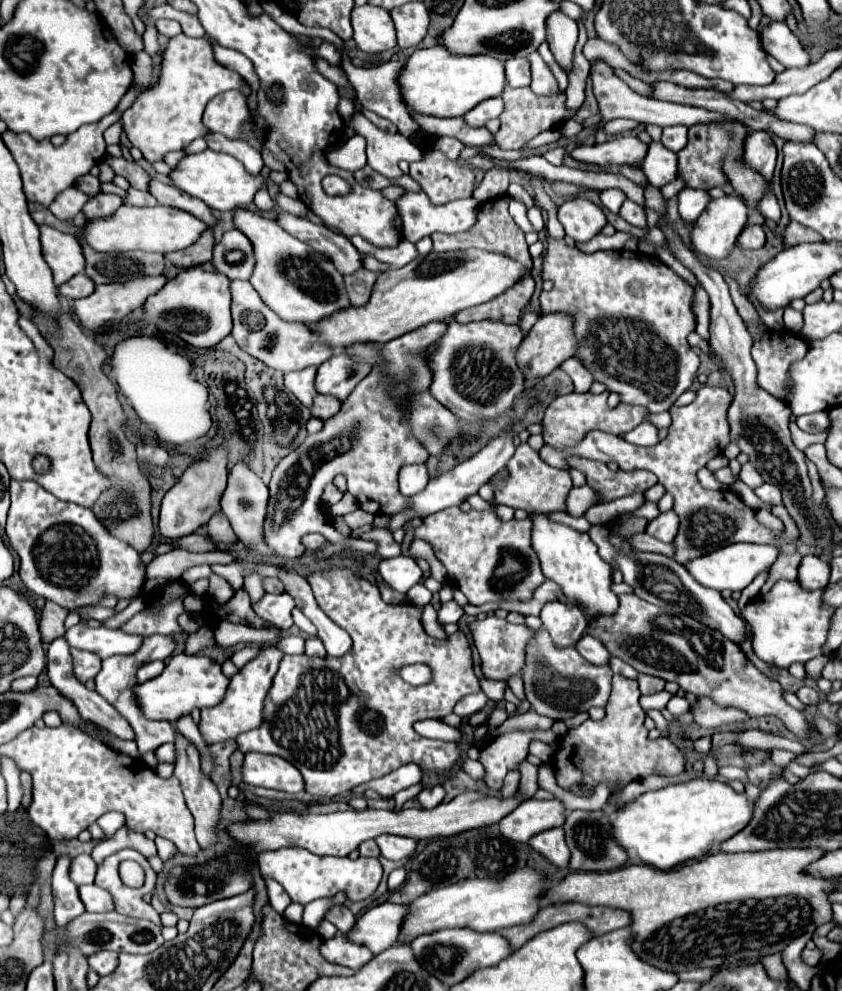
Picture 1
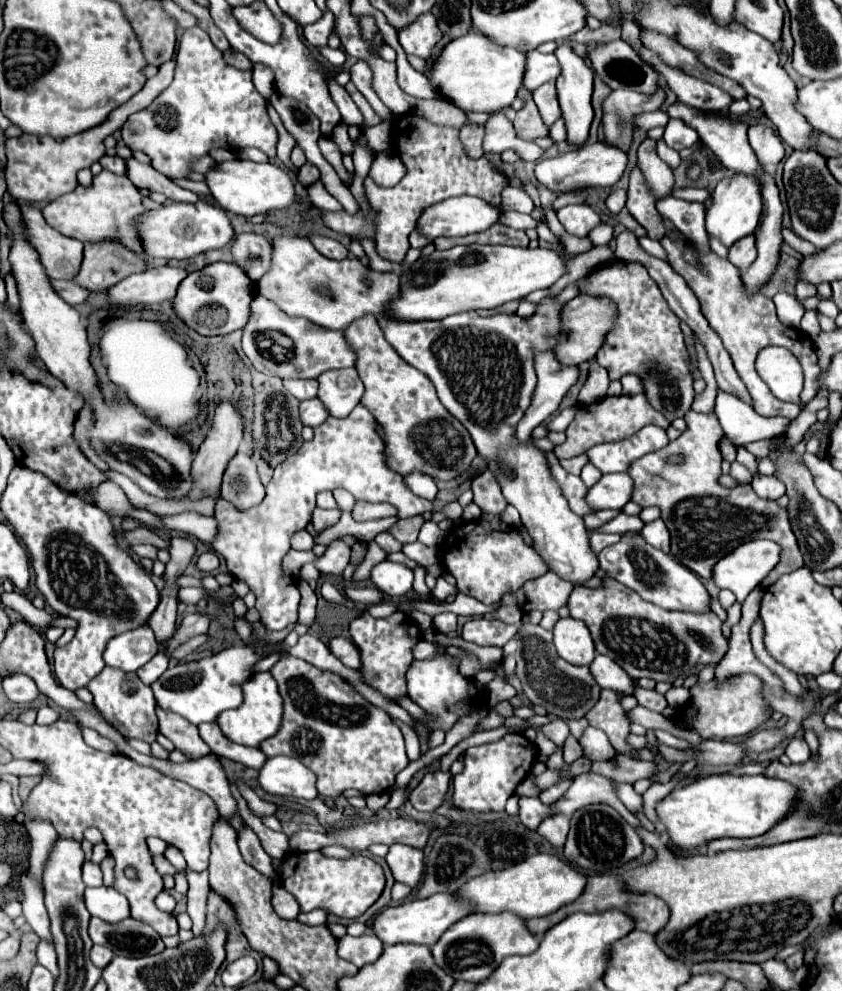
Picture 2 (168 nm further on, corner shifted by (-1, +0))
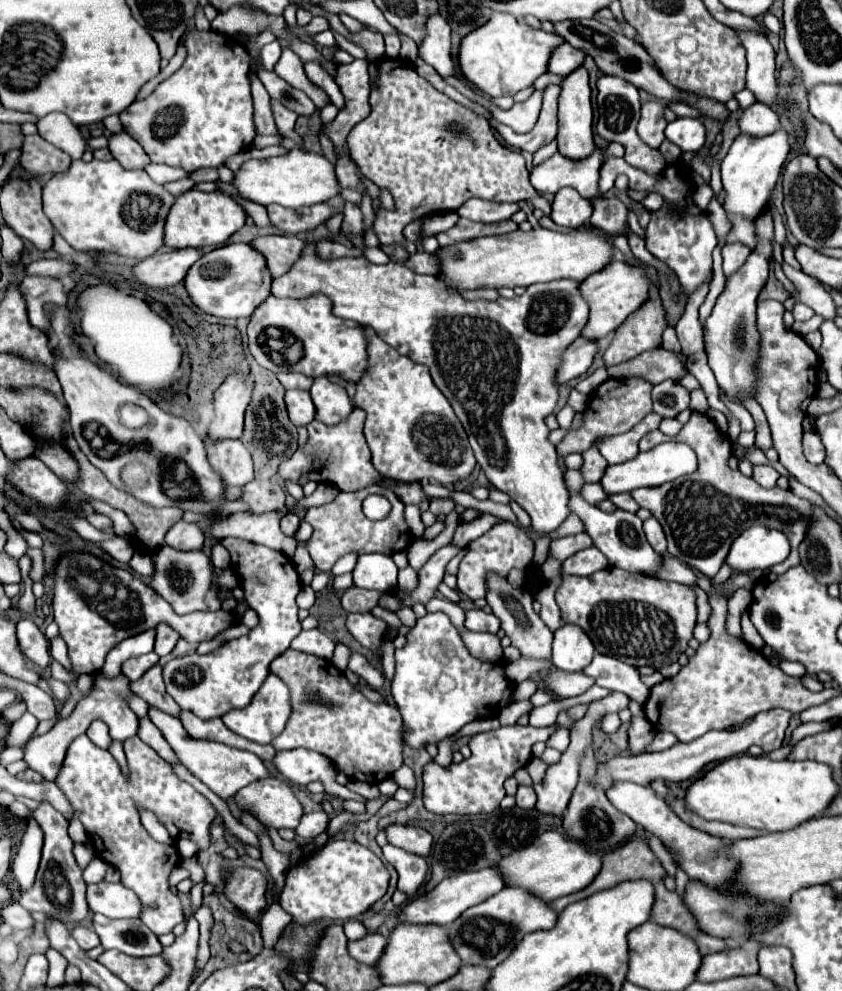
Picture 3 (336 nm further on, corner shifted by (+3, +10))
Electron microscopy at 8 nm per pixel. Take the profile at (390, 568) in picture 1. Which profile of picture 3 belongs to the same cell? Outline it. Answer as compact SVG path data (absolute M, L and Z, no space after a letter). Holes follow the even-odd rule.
M363 554L353 570L353 584L357 588L389 592L397 586L397 566L389 556Z

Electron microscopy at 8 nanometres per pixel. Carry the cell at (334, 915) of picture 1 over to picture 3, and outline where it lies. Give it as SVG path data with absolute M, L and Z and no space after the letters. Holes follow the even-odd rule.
M349 920L349 922L345 922L343 928L345 928L345 934L347 934L349 940L359 940L359 938L363 938L367 934L365 926L359 920Z

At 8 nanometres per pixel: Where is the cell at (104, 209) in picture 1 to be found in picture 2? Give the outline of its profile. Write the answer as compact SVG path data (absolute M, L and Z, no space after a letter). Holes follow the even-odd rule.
M89 242L85 244L83 264L75 282L87 290L107 290L109 286L115 286L123 278L143 272L145 268L145 258L123 248L121 242Z

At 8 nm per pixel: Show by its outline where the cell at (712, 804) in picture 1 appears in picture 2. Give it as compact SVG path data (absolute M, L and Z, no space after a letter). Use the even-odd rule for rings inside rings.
M715 774L701 778L685 788L675 788L657 802L657 822L665 826L669 844L689 852L715 838L753 838L767 832L775 822L785 818L797 798L797 788L759 776Z

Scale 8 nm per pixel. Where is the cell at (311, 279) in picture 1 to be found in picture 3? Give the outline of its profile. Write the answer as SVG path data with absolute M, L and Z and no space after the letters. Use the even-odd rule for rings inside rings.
M307 244L293 268L273 280L271 294L275 298L307 298L315 292L333 300L335 316L371 326L399 354L431 370L435 386L445 394L461 420L487 480L497 490L509 494L531 516L531 526L537 532L553 532L571 514L567 508L569 492L557 464L557 450L547 438L549 428L545 418L553 414L559 400L557 370L563 350L581 334L589 320L589 306L579 292L577 280L561 278L547 284L533 284L523 296L511 300L465 300L457 292L447 292L439 278L415 274L403 264L389 262L377 266L367 258L321 260L315 256L315 244Z

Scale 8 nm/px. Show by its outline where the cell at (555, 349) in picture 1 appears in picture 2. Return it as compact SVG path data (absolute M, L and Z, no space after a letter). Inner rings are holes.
M587 294L575 296L571 302L563 306L561 326L563 330L567 330L567 336L561 334L561 340L553 348L553 354L559 358L559 362L571 364L571 366L591 360L601 348L605 334L611 330L611 318L615 318L615 306L607 298L593 298Z

